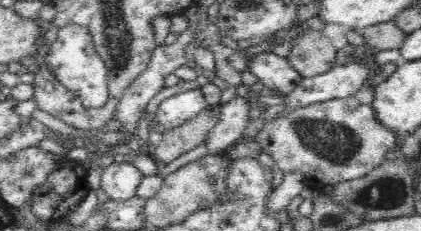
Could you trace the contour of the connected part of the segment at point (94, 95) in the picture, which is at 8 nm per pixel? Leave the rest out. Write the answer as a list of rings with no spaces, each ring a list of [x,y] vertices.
[[[73,24],[60,28],[48,51],[44,60],[49,64],[50,72],[64,87],[78,96],[84,107],[102,107],[106,103],[109,94],[108,69],[104,60],[97,54],[87,27]]]

